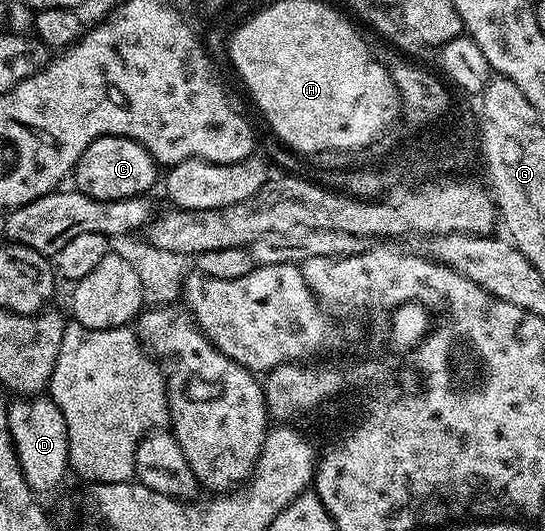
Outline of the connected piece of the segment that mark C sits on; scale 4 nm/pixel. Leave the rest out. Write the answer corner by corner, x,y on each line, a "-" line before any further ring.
100,136
79,158
73,167
71,180
74,180
76,191
87,194
96,200
126,200
132,196
148,193
153,183
158,183
158,165
153,155
139,142
122,136

